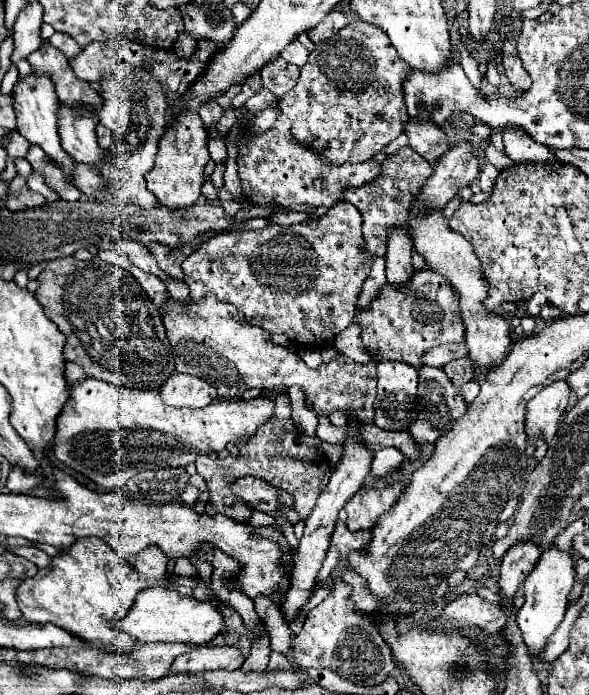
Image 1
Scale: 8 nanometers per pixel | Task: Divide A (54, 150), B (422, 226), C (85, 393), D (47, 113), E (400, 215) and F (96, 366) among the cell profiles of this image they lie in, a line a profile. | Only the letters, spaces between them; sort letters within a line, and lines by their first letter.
A D
B
C
E
F

